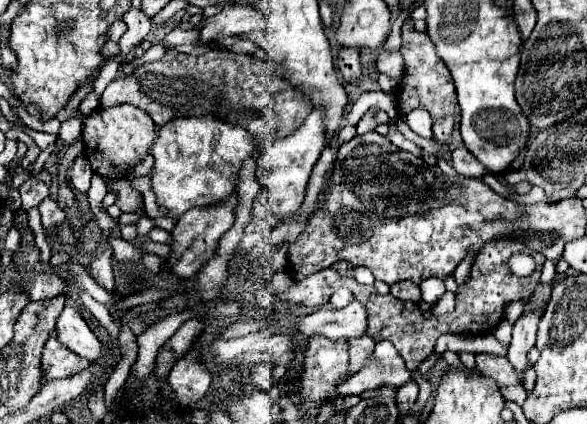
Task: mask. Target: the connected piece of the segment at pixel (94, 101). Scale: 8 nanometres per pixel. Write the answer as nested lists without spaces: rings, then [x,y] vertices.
[[[89,91],[89,93],[85,95],[85,99],[79,103],[79,113],[83,113],[83,115],[91,113],[91,111],[95,111],[95,109],[99,107],[99,103],[101,103],[99,95],[97,95],[95,91]]]

